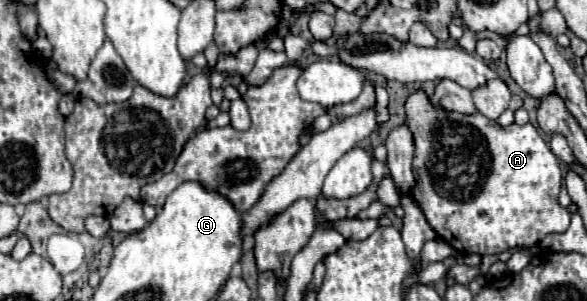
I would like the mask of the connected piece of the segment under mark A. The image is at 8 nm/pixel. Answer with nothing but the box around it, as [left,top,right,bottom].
[405,90,569,256]

